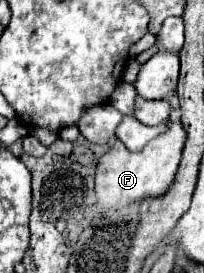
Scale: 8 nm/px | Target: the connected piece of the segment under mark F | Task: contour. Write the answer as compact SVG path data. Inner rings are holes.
M167 121L167 129L157 135L153 141L145 145L143 151L129 151L121 141L115 141L113 147L99 159L97 173L95 173L95 193L101 209L119 209L127 203L135 203L145 197L157 197L165 193L177 173L181 151L185 147L187 133L181 121Z

